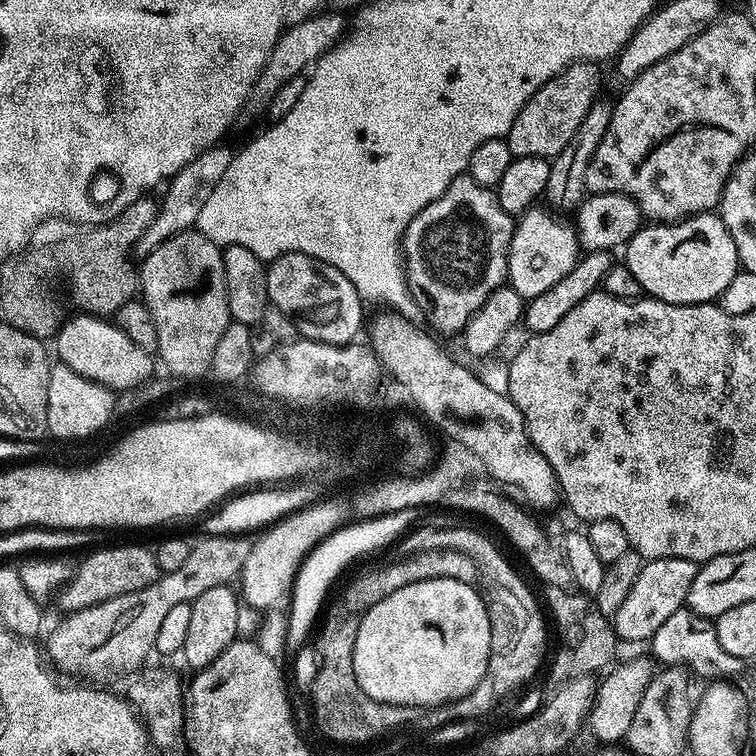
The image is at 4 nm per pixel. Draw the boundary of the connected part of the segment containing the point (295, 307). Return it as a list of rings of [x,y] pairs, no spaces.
[[[281,252],[278,259],[267,265],[267,269],[271,307],[289,316],[303,339],[347,346],[357,339],[359,332],[361,335],[366,324],[366,304],[354,282],[350,282],[342,270],[334,270],[334,266],[301,252]]]

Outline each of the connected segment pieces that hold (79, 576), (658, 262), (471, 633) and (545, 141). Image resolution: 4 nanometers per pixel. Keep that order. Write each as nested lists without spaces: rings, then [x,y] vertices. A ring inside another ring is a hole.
[[[120,544],[117,548],[100,548],[89,551],[84,561],[79,561],[72,581],[63,592],[59,593],[61,613],[77,612],[95,604],[106,602],[110,598],[118,598],[123,592],[137,592],[162,575],[156,564],[156,554],[151,547],[143,548],[140,544]]]
[[[712,212],[686,220],[652,222],[631,236],[622,252],[623,263],[638,278],[651,299],[671,304],[707,304],[715,301],[741,271],[738,250],[730,230]]]
[[[454,577],[412,581],[382,598],[355,625],[354,674],[361,689],[380,703],[425,710],[474,690],[490,658],[490,618],[479,591]]]
[[[592,62],[571,64],[563,68],[554,78],[550,78],[522,106],[518,118],[514,118],[514,126],[510,126],[507,142],[513,157],[543,156],[551,158],[562,150],[574,138],[582,118],[586,118],[586,110],[598,99],[596,92],[600,88],[600,76],[596,73],[597,65]]]

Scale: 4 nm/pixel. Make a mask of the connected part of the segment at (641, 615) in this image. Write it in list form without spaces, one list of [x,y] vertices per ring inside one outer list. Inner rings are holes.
[[[662,558],[649,560],[641,567],[638,578],[630,586],[630,592],[618,606],[614,617],[614,627],[617,637],[624,640],[651,641],[652,635],[674,614],[674,610],[685,607],[690,594],[690,582],[696,577],[697,564],[686,558]]]

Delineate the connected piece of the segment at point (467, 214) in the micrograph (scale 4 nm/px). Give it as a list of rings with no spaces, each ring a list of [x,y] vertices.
[[[465,174],[454,178],[450,186],[430,206],[426,206],[406,226],[402,241],[402,265],[404,279],[408,284],[411,303],[420,307],[422,315],[428,319],[427,327],[433,333],[463,333],[470,318],[490,298],[494,289],[505,283],[508,274],[508,247],[512,237],[514,217],[498,202],[495,191],[482,187]]]

